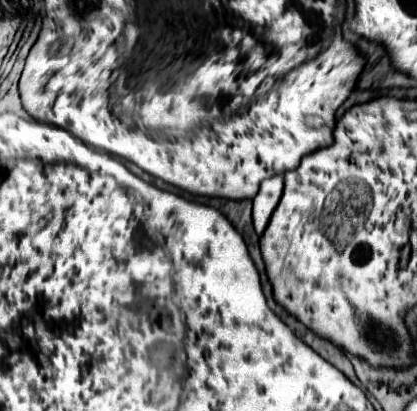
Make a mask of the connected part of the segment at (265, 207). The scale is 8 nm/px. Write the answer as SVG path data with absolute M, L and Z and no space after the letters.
M283 175L269 177L261 183L261 189L253 199L253 225L257 235L265 231L269 217L281 199L281 193L283 193Z

